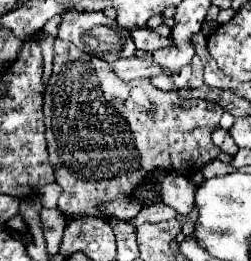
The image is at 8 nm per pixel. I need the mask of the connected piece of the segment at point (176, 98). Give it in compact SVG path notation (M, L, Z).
M55 39L53 75L43 95L43 111L49 159L55 169L55 179L63 189L59 209L69 217L103 217L99 203L113 201L117 197L131 197L137 185L141 185L153 169L173 169L191 177L221 153L211 141L211 133L219 127L219 119L223 115L217 103L205 99L185 99L179 91L155 89L149 79L125 83L113 73L107 61L85 55L83 51L77 51L73 43L65 43L61 39Z

